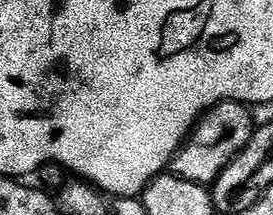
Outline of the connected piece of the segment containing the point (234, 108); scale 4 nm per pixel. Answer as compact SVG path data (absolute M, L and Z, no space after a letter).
M241 101L218 103L196 122L196 128L174 155L170 172L190 183L212 186L218 179L218 175L242 151L242 147L250 143L253 128L254 113L249 106Z

